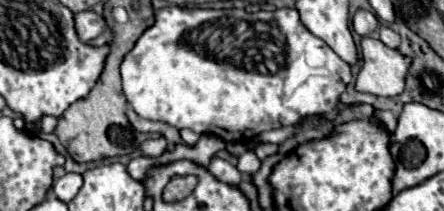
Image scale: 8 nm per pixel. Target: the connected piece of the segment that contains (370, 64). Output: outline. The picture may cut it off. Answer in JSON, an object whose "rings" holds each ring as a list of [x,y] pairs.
{"rings":[[[362,39],[362,69],[356,77],[356,89],[382,97],[396,97],[404,91],[404,81],[412,57],[386,47],[378,39]]]}

